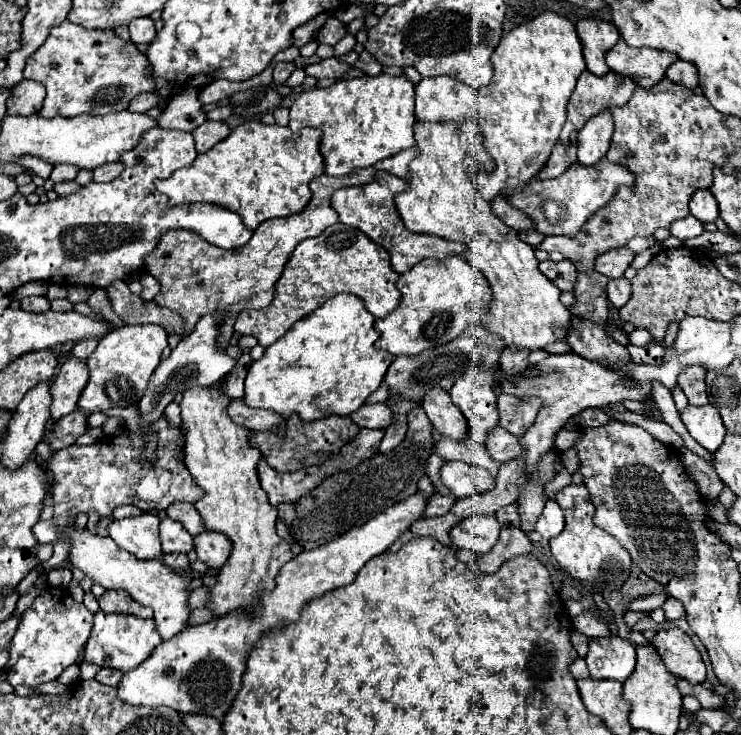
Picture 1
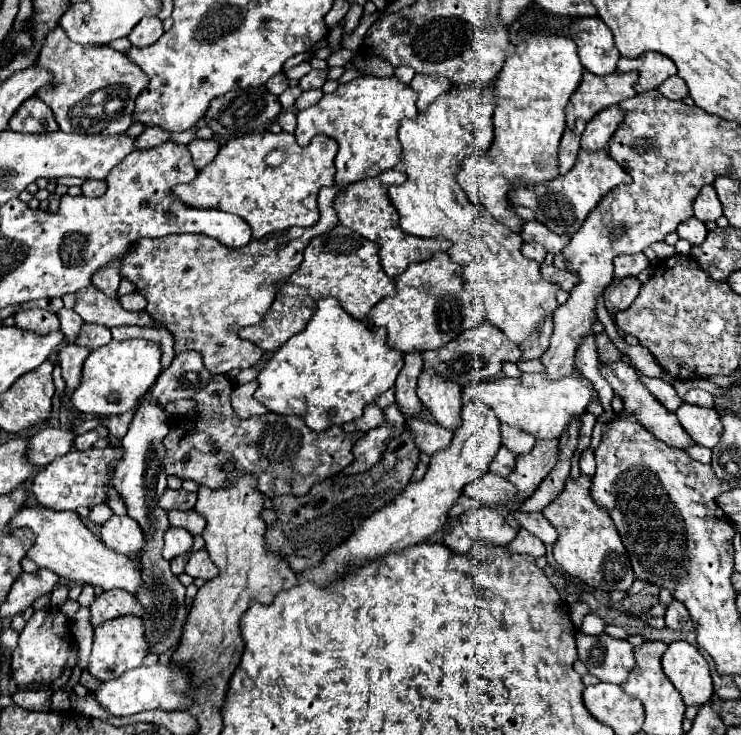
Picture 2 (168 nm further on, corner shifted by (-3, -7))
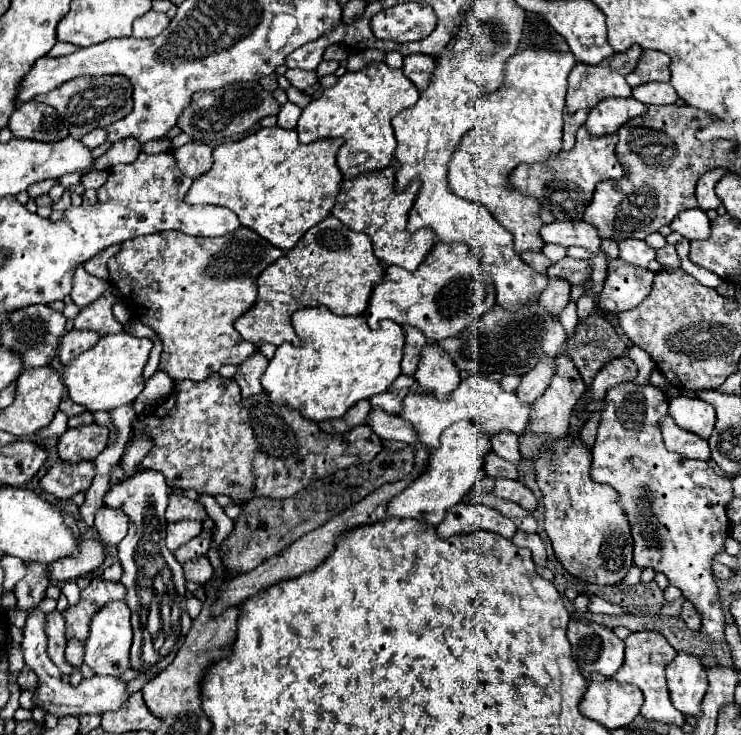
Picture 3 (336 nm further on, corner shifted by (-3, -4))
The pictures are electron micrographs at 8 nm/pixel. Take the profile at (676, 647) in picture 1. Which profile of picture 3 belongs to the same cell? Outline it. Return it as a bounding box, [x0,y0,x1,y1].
[666,652,708,716]

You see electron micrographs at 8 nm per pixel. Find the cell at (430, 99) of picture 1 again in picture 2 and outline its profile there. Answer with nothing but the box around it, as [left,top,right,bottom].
[410,73,450,111]

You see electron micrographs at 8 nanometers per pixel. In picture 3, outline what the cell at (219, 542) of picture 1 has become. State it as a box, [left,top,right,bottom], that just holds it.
[184,556,214,584]

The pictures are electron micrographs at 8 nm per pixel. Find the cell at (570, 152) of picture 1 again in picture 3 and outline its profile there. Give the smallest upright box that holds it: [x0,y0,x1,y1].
[562,110,588,152]

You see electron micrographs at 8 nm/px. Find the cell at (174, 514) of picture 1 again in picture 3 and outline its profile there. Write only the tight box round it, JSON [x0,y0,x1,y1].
[166,494,208,522]

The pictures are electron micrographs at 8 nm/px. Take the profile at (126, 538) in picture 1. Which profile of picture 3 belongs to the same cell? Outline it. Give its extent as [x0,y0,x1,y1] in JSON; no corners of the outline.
[96,506,128,546]

